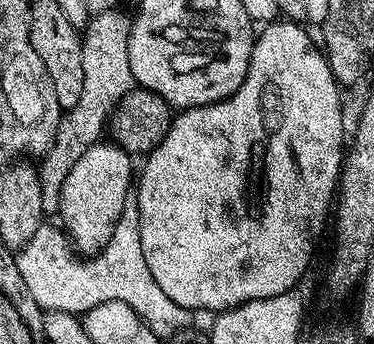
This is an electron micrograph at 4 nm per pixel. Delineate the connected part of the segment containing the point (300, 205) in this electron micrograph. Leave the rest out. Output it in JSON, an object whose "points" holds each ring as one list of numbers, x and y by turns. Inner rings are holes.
{"points":[[271,21,265,24,257,32,248,73,240,89,236,89,236,93,221,99,219,103,179,110,171,118,164,141,160,141,158,148,145,156,143,163,146,164,140,167,140,174,136,179,136,194,140,213,140,249,144,249,144,262,156,285,164,289,164,297,172,297,172,301,176,301,176,305,180,305,185,311,221,313,231,307,238,307,241,303,294,291,302,274,310,267,314,242,317,241,326,218,328,223,332,215,332,204,336,199,344,162,344,139,342,143,342,99,338,96,340,84,334,80,329,58,321,50,318,52,314,48,306,31,309,30,305,26,293,21]]}

